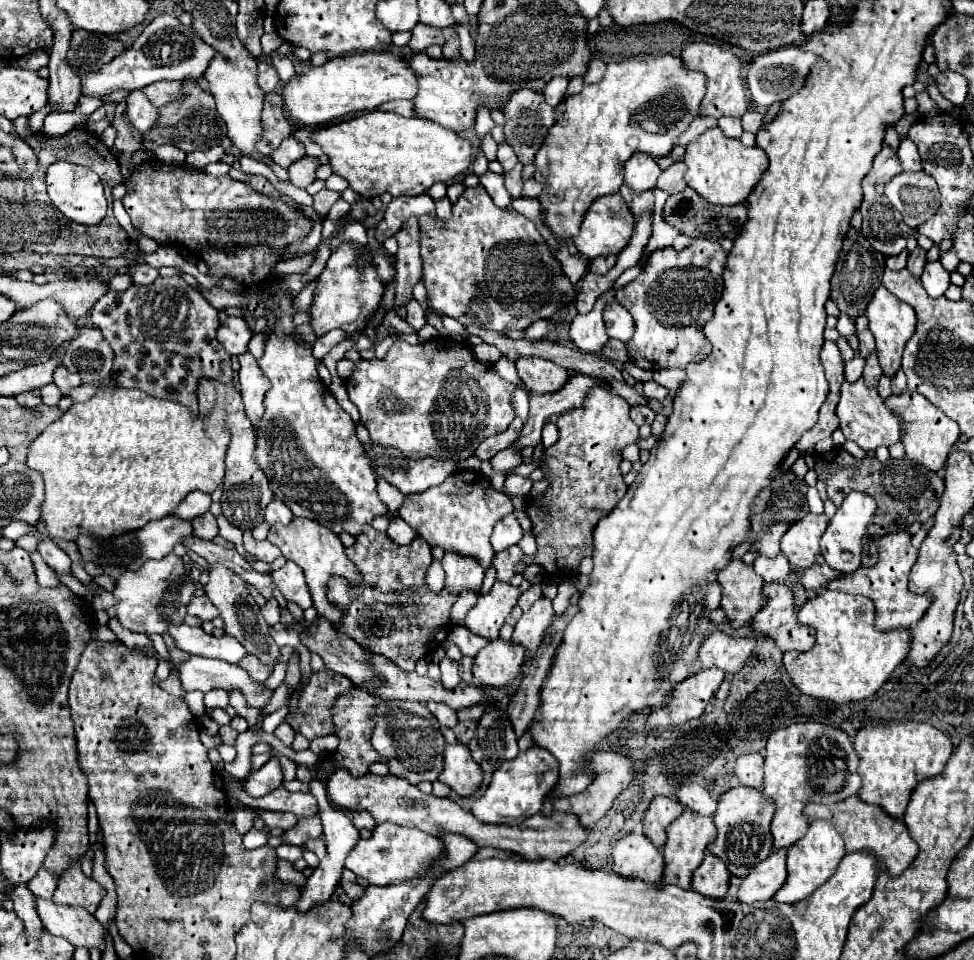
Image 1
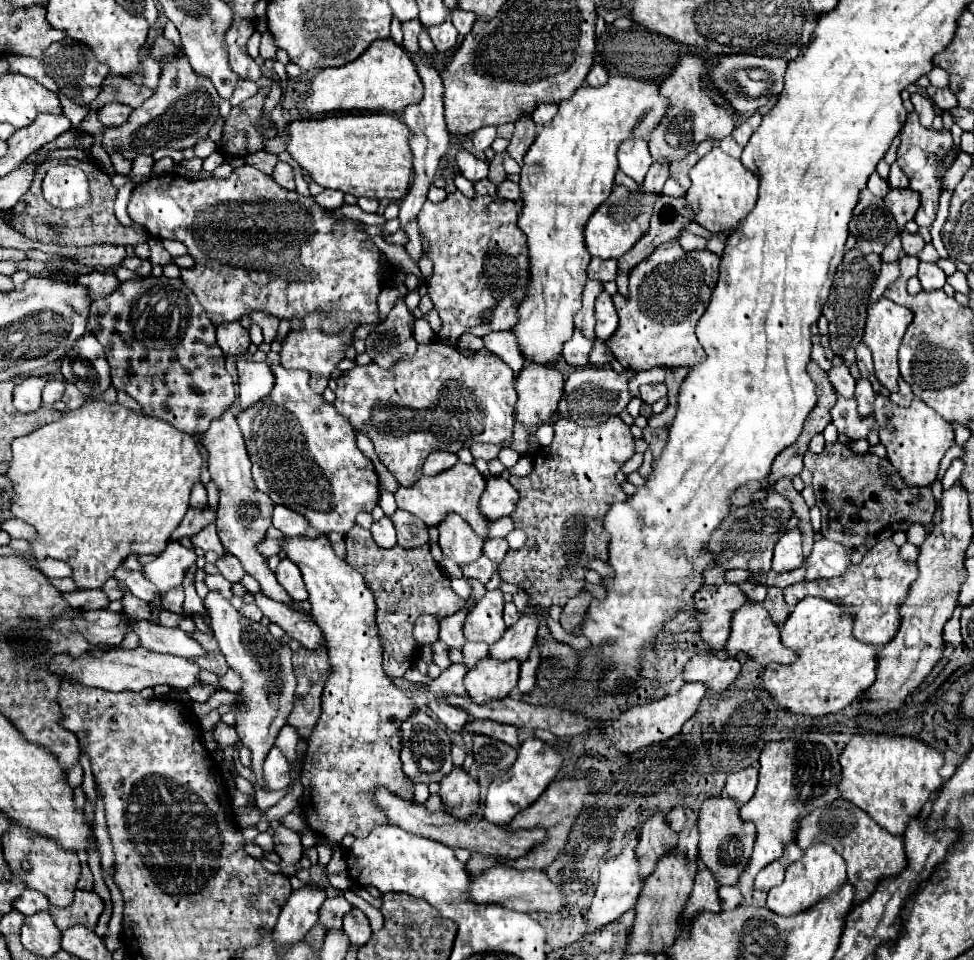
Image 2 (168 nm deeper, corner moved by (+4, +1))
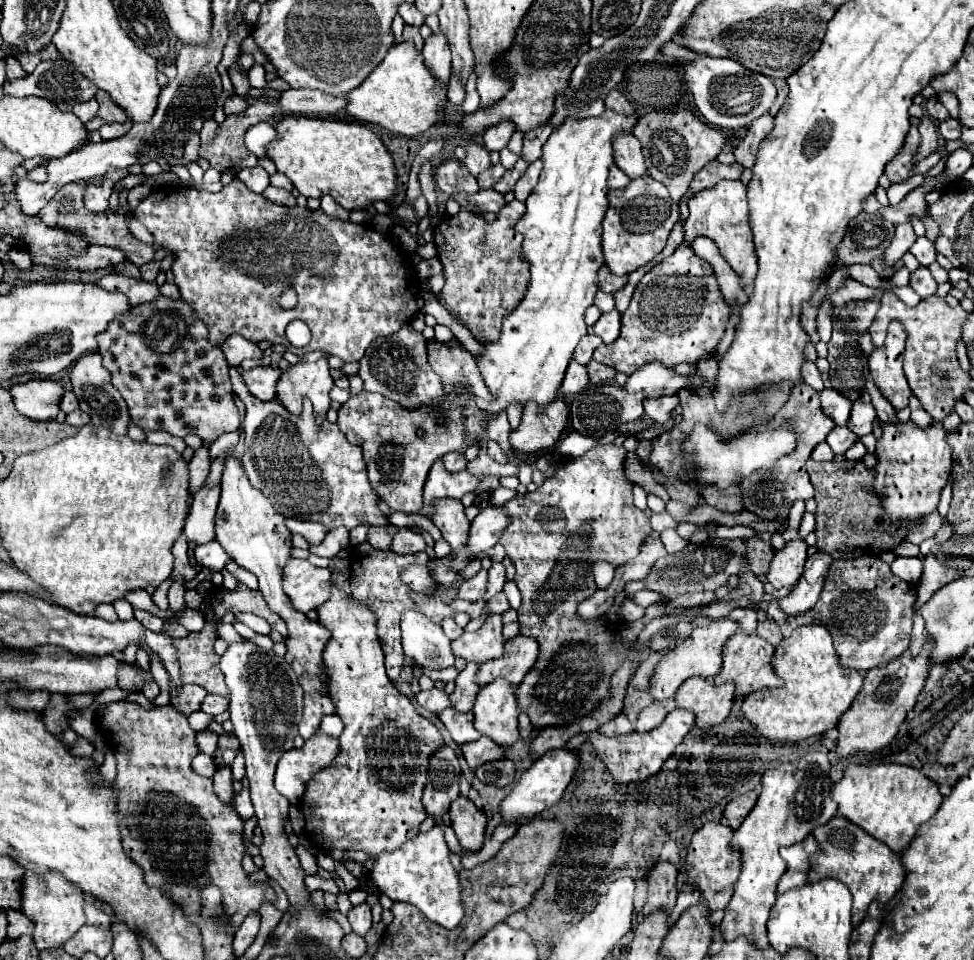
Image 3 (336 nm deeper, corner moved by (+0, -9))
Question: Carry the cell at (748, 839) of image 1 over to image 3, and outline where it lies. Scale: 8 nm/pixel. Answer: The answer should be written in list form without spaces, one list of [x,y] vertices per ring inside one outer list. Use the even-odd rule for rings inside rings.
[[[706,822],[702,828],[694,832],[690,848],[688,848],[688,858],[686,858],[688,882],[694,884],[702,892],[710,910],[728,906],[734,892],[734,882],[738,880],[740,870],[742,870],[742,854],[734,850],[730,844],[732,834],[734,830],[724,822]]]

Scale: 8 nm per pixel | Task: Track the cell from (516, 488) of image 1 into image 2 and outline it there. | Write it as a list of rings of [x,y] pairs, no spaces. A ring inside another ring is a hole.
[[[490,476],[486,482],[486,490],[480,500],[480,510],[490,516],[490,520],[498,520],[502,516],[510,516],[518,502],[518,492],[512,484],[500,476]]]

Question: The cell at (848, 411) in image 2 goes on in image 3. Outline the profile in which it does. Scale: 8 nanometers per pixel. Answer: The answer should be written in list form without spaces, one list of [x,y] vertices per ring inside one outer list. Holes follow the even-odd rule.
[[[836,426],[830,432],[830,436],[826,438],[826,442],[834,450],[834,454],[844,454],[856,440],[858,440],[858,436],[848,426]]]

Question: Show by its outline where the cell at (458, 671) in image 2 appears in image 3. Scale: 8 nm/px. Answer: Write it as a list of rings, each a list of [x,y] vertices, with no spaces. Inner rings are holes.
[[[432,688],[428,692],[418,692],[416,694],[416,702],[420,706],[424,706],[426,710],[430,710],[430,712],[440,712],[444,708],[454,706],[452,700],[450,700],[450,696],[446,692],[442,692],[442,690],[438,690],[438,688]]]

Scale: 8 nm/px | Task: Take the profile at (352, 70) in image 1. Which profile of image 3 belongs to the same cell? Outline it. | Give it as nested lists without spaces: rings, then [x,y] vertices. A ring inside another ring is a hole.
[[[400,42],[388,50],[386,58],[368,74],[366,82],[346,94],[344,112],[362,122],[388,128],[396,134],[416,136],[434,124],[434,118],[438,118],[438,106],[442,106],[442,98],[446,98],[446,94],[442,94],[440,84],[424,66],[422,54],[416,52],[412,42]]]

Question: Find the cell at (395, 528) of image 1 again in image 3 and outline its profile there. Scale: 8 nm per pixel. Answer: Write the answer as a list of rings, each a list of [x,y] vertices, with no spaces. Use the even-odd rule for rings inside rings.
[[[370,526],[368,528],[368,542],[378,550],[390,550],[392,534],[388,534],[388,530],[382,526]]]

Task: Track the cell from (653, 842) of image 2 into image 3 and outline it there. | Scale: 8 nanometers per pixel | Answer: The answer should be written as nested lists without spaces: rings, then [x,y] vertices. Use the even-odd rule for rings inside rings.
[[[658,862],[648,870],[648,898],[642,908],[644,914],[656,910],[670,912],[678,896],[678,868],[670,862]]]

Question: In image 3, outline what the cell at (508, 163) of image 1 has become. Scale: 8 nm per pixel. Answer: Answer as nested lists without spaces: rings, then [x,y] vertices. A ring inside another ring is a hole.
[[[534,160],[534,162],[528,166],[526,174],[518,180],[518,184],[516,184],[516,188],[514,188],[514,194],[516,194],[518,200],[524,202],[524,200],[530,196],[530,192],[532,192],[534,186],[538,184],[540,170],[542,170],[542,162],[540,162],[540,160]]]

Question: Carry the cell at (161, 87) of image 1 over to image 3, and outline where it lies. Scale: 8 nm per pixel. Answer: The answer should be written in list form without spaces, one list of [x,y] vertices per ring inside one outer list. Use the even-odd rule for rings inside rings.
[[[100,90],[100,92],[96,94],[96,100],[98,100],[98,104],[100,104],[100,110],[98,110],[98,116],[86,124],[86,128],[88,128],[90,132],[92,132],[92,130],[98,130],[100,126],[110,124],[110,122],[126,122],[126,120],[128,120],[128,114],[126,114],[118,104],[112,102],[112,98],[110,98],[108,92]]]

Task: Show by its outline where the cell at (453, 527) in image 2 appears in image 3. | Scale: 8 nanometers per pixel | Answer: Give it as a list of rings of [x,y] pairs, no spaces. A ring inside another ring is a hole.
[[[446,498],[446,502],[438,502],[438,514],[434,514],[432,520],[454,552],[466,546],[470,520],[464,514],[462,502],[450,502],[450,498]]]

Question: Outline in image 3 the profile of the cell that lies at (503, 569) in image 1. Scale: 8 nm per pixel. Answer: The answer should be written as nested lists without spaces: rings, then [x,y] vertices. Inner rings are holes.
[[[480,570],[478,574],[462,580],[458,598],[462,598],[462,600],[480,600],[486,594],[486,584],[488,584],[488,572]]]

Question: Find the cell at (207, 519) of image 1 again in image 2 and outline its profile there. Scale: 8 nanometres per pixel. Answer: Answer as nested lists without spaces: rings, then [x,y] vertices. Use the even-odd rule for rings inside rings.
[[[214,524],[206,526],[202,532],[194,534],[190,540],[192,540],[192,544],[194,544],[196,548],[202,548],[204,552],[212,550],[212,552],[216,552],[218,556],[224,556],[224,554],[226,554],[226,550],[222,548],[222,542],[220,542],[220,538],[218,538],[218,534],[216,534],[216,526],[214,526]]]

